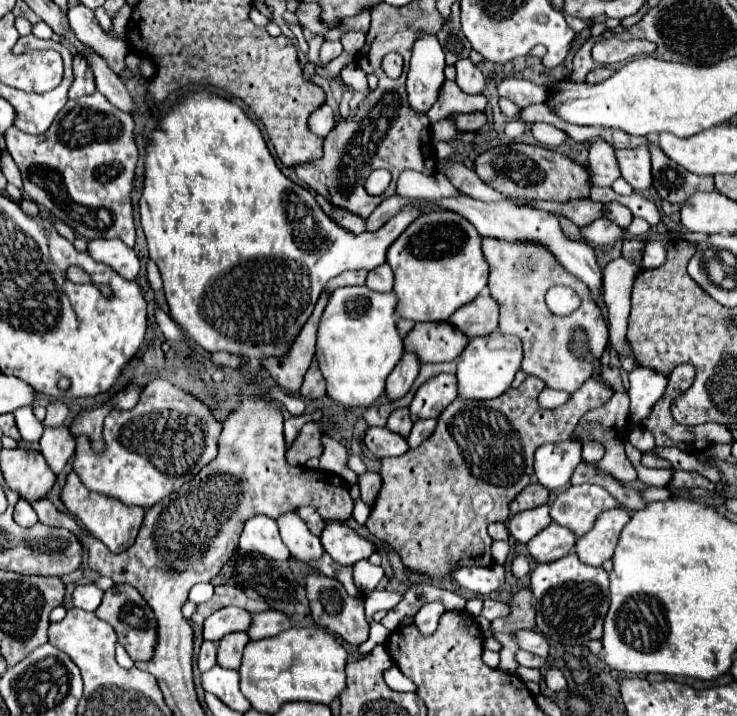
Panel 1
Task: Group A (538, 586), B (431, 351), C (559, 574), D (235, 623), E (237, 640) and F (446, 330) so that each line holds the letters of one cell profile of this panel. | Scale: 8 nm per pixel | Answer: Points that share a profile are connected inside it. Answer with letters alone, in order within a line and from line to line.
A C
B F
D
E

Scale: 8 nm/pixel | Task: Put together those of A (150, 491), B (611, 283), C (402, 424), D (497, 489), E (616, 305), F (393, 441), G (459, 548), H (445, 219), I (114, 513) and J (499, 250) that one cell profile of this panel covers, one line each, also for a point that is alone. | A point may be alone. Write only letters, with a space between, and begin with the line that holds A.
A
B E
C
D G
F
H
I
J

